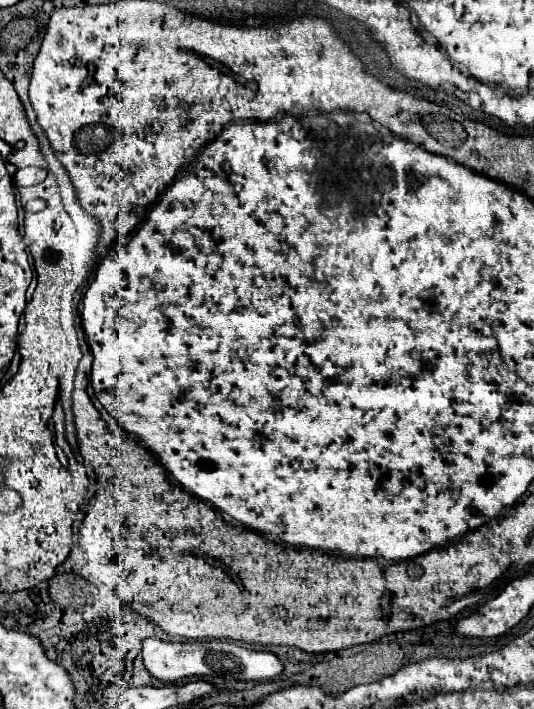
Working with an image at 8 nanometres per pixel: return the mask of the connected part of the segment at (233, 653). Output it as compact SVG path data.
M148 637L142 641L142 657L146 669L158 679L158 681L178 681L184 677L232 677L232 679L272 679L282 673L280 659L270 651L256 651L248 649L236 643L226 641L208 641L202 645L184 645L184 643L170 643L156 637Z

